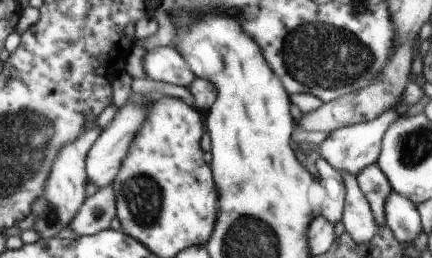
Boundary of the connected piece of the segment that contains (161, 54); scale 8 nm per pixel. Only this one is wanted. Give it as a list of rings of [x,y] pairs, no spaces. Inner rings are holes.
[[[173,47],[148,48],[142,64],[147,78],[158,82],[168,82],[188,88],[196,80],[186,60]]]

